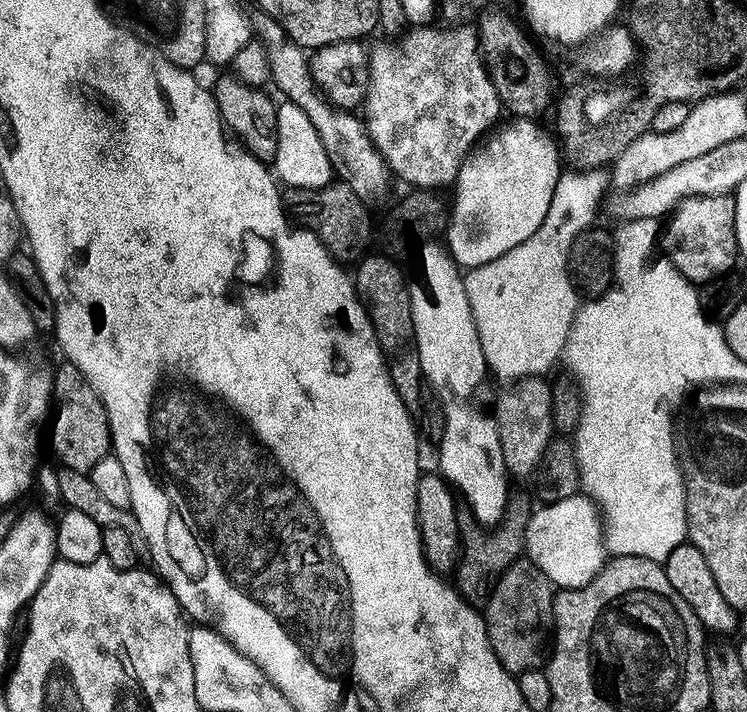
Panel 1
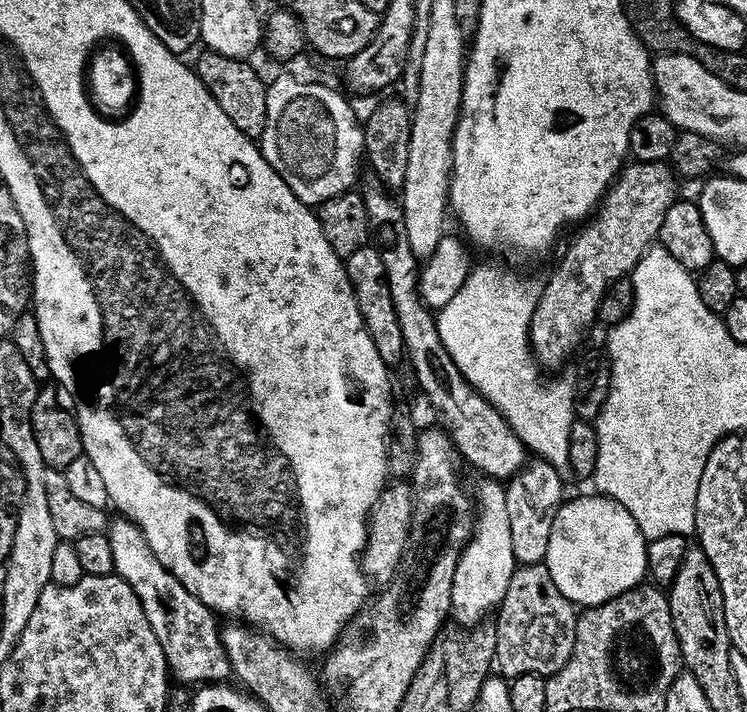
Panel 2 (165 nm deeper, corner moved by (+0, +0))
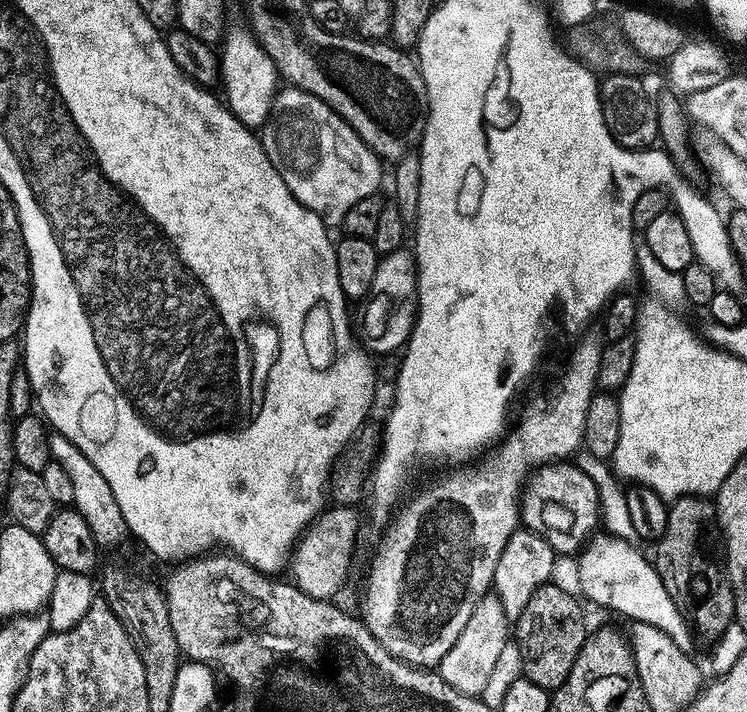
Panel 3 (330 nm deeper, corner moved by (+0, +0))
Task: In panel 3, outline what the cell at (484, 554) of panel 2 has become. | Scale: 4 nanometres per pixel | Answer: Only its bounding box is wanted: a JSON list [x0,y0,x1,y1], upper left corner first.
[438,594,510,696]

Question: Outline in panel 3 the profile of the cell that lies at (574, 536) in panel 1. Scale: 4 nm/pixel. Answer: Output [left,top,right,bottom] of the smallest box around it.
[576,535,694,649]

